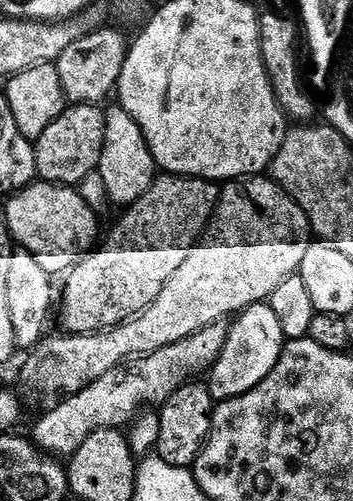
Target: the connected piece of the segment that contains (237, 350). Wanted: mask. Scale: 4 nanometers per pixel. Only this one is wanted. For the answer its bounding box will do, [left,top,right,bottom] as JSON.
[208,303,286,402]

